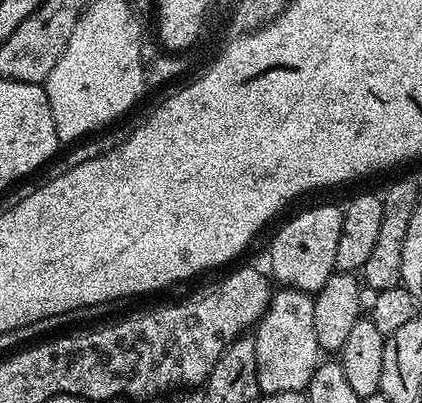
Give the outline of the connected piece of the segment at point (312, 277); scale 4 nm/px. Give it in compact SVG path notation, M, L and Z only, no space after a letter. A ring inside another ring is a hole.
M312 206L301 212L297 218L292 218L272 238L272 251L268 258L272 261L270 274L273 279L280 281L279 285L293 290L304 290L307 294L315 295L330 280L330 276L337 273L336 257L338 256L338 236L342 236L342 220L344 211L336 206Z

